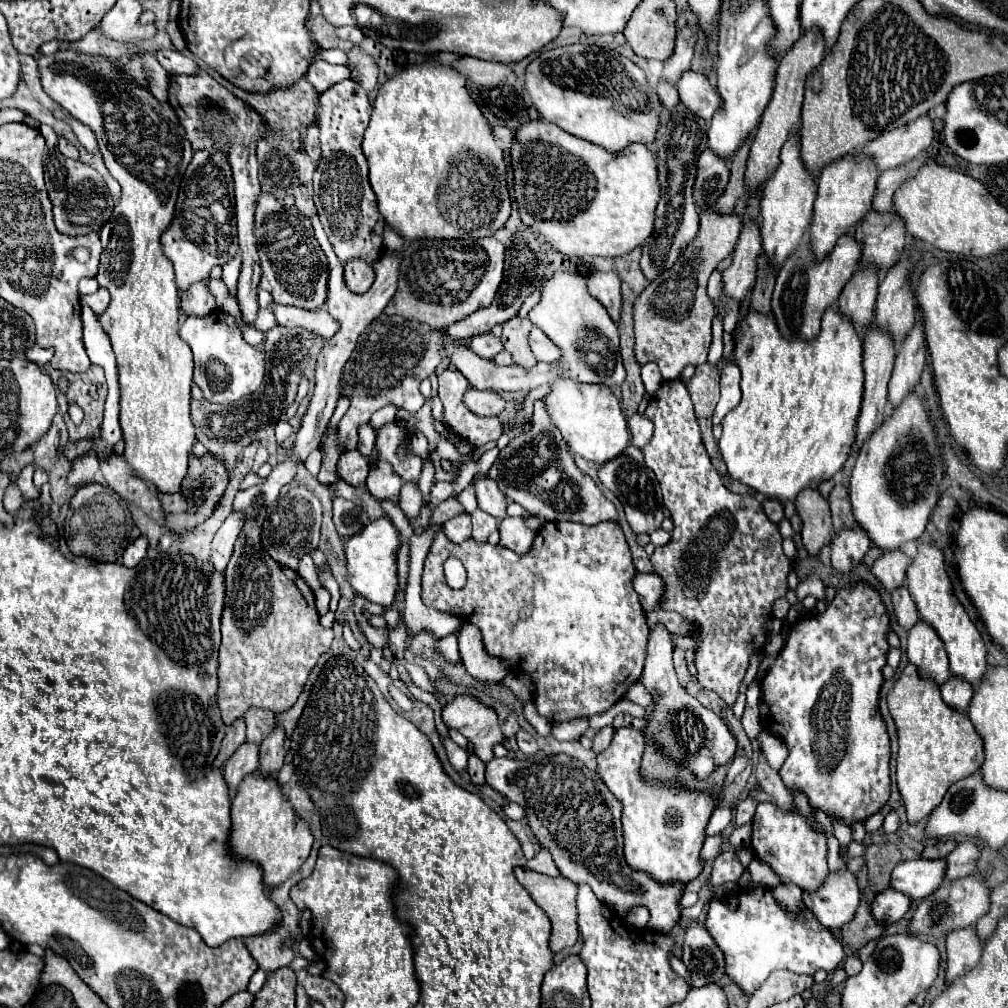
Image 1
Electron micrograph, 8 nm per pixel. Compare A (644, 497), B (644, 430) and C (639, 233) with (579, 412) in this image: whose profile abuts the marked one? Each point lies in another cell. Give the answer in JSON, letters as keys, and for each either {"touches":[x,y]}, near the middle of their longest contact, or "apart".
{"A":{"touches":[615,456]},"B":{"touches":[629,431]},"C":"apart"}

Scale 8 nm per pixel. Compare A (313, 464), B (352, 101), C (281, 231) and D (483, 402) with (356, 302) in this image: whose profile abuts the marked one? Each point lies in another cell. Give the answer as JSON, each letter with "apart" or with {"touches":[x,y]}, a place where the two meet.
{"A":{"touches":[310,453]},"B":{"touches":[329,240]},"C":{"touches":[325,259]},"D":"apart"}

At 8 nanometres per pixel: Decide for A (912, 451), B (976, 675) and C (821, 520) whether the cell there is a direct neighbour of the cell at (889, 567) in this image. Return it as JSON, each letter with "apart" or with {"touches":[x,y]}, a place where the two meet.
{"A":{"touches":[893,550]},"B":{"touches":[907,571]},"C":"apart"}

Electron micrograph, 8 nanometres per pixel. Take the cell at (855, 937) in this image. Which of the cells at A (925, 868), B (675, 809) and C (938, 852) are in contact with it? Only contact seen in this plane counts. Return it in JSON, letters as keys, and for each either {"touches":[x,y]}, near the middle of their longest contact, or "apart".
{"A":"apart","B":"apart","C":"apart"}

